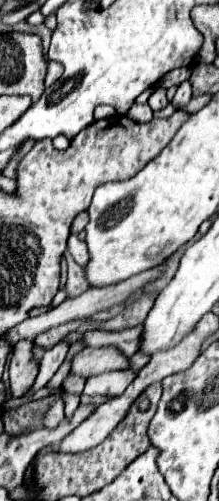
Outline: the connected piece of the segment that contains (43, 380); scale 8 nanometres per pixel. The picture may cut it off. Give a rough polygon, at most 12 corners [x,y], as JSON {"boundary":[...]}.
{"boundary":[[70,342],[44,352],[36,384],[26,396],[44,388],[64,362]]}

